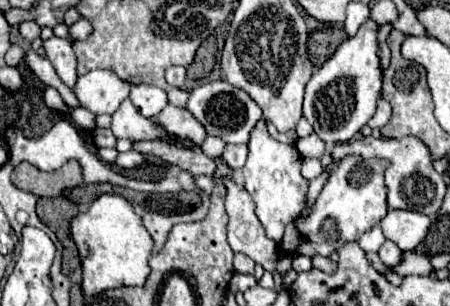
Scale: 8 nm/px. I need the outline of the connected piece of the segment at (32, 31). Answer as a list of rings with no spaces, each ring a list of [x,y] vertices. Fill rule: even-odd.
[[[22,22],[20,24],[20,34],[24,36],[24,38],[28,38],[28,40],[36,40],[36,38],[40,38],[40,26],[36,24],[36,22]]]

